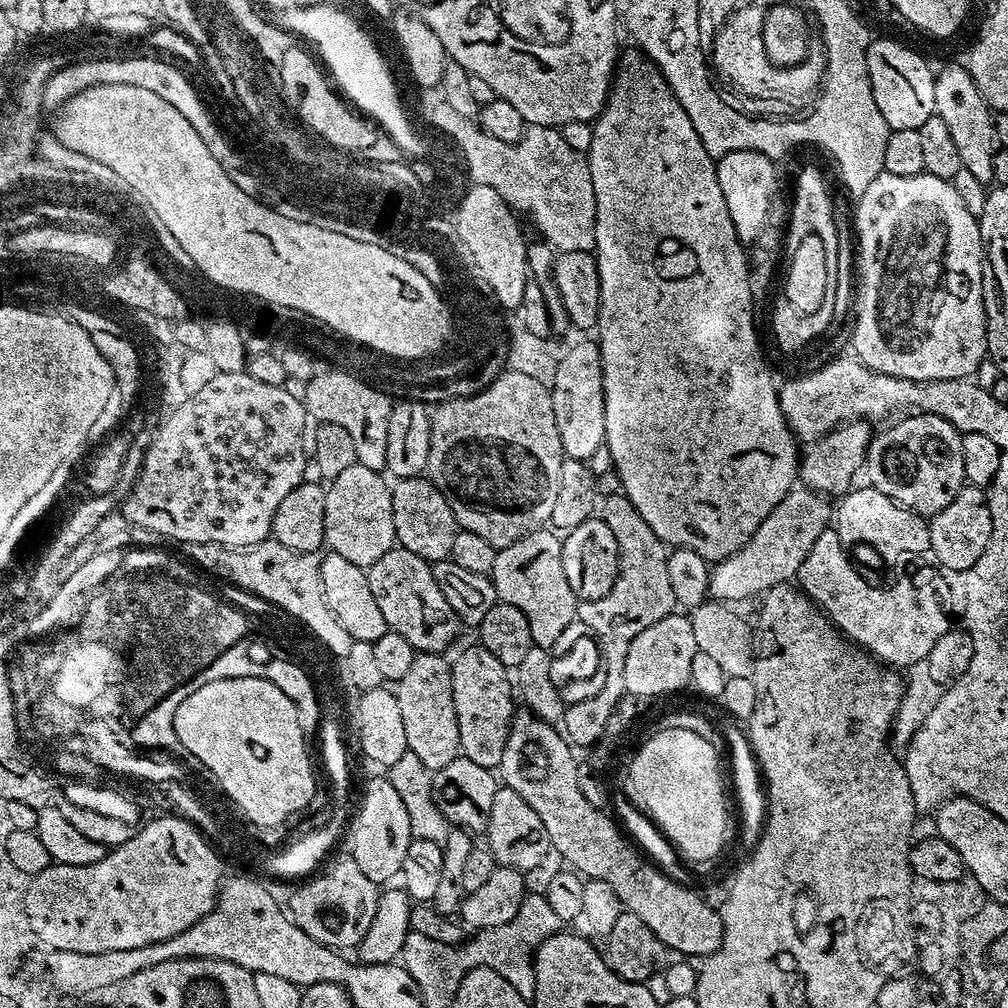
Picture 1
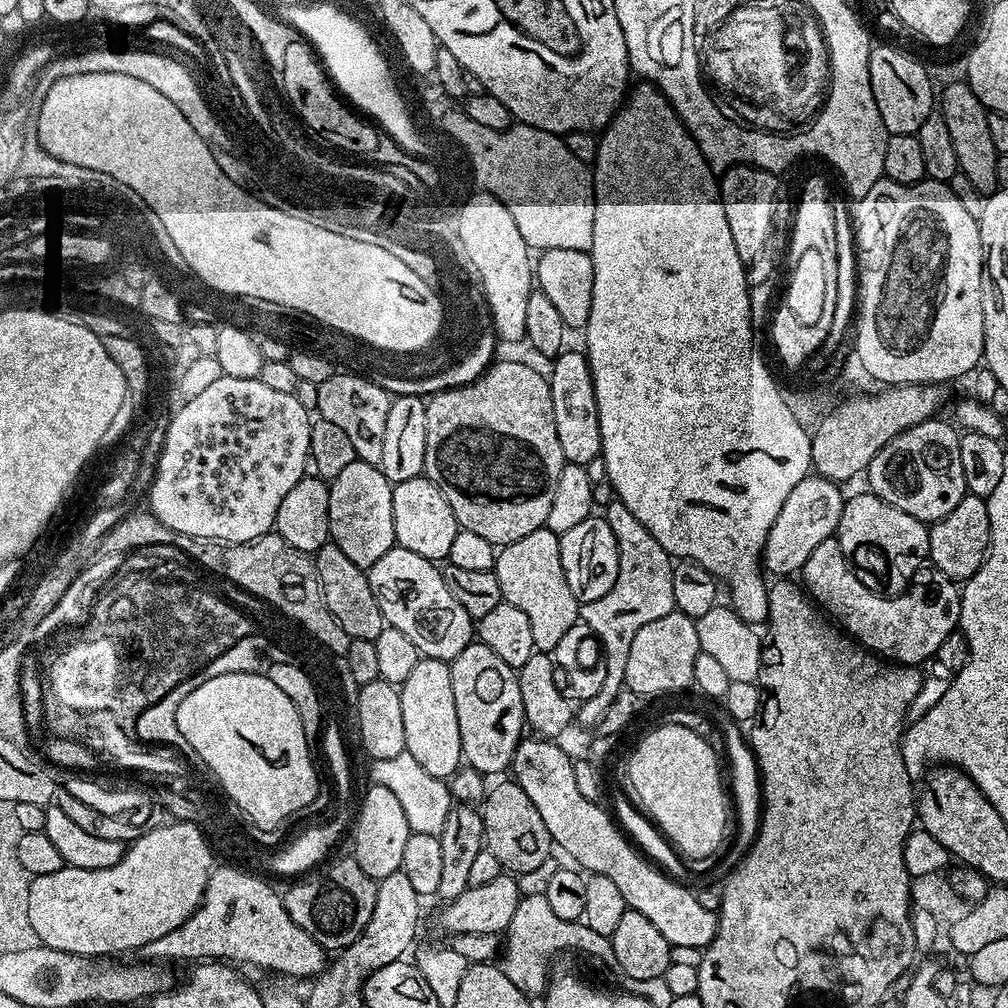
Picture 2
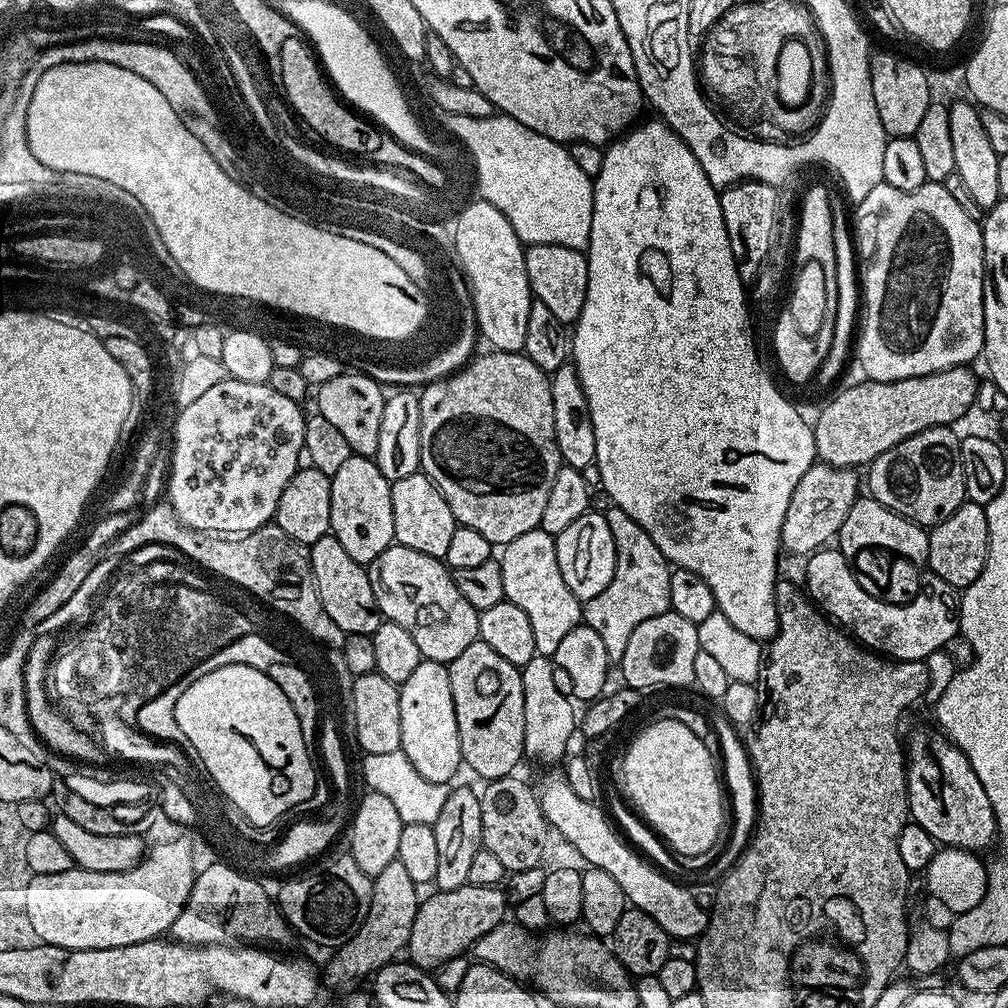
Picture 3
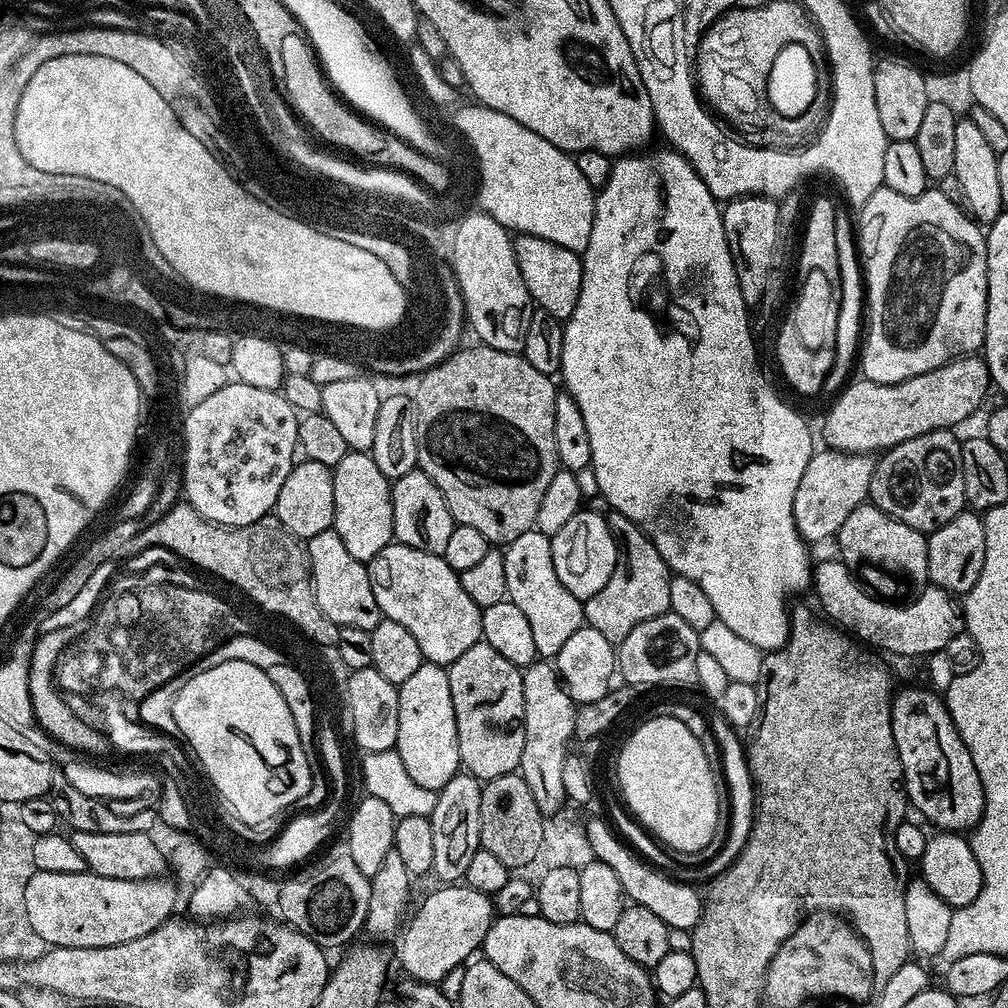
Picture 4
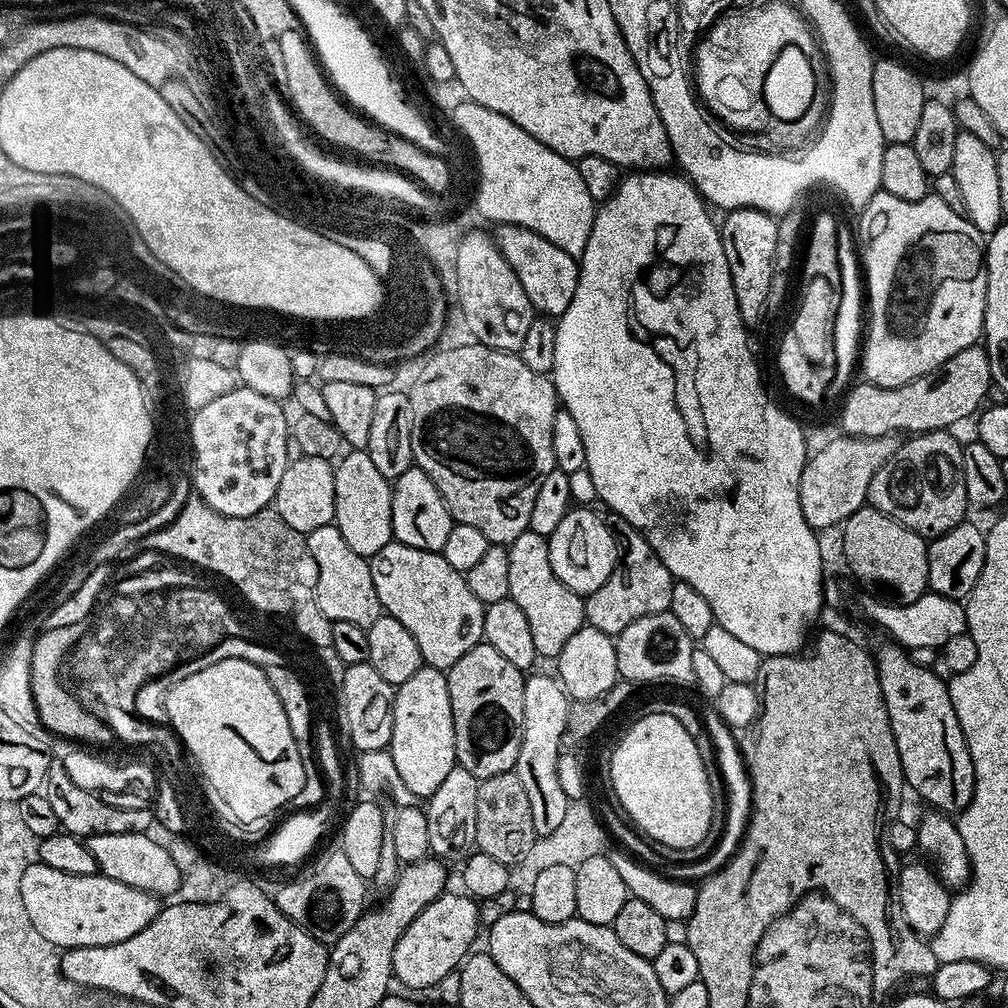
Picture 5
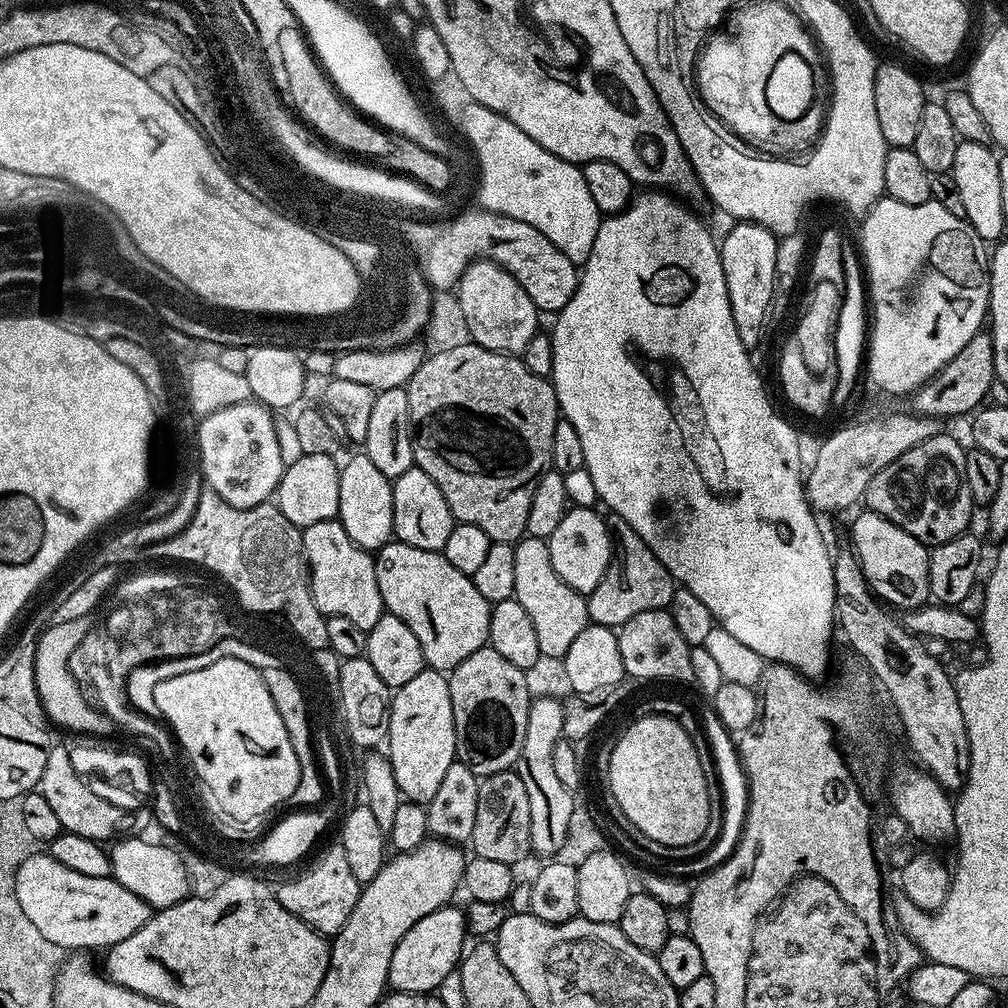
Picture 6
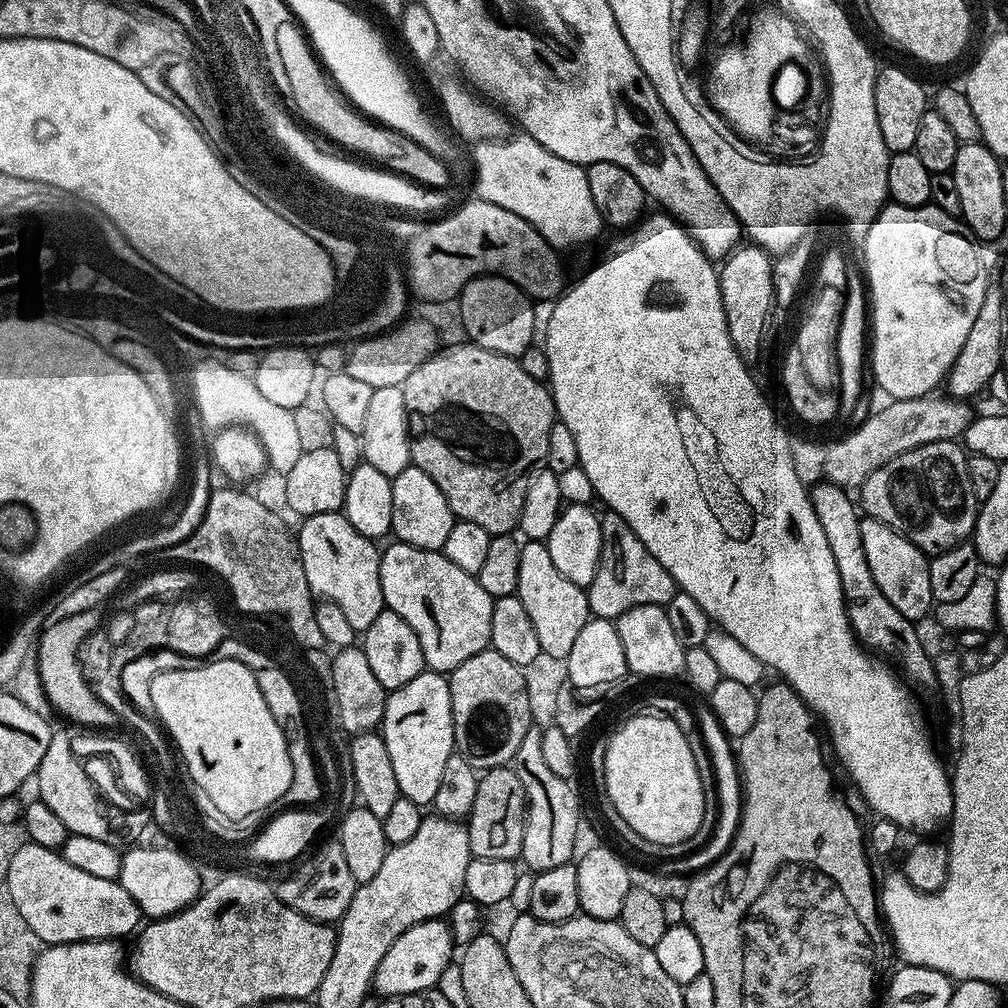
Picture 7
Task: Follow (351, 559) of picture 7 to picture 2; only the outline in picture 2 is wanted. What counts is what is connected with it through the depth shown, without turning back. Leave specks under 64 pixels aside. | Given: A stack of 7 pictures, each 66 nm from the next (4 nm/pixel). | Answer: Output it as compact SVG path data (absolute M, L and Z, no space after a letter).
M331 542L317 550L314 563L324 601L338 626L342 626L342 630L346 630L346 634L354 640L376 640L386 625L382 610L378 610L378 602L370 590L367 571L350 562L350 558L346 558L346 554L342 554L342 550Z

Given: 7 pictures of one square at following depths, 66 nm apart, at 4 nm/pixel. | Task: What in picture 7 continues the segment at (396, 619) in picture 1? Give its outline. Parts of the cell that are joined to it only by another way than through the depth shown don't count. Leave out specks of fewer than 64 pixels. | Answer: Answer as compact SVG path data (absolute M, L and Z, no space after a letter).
M392 542L380 554L380 581L387 611L401 616L406 626L418 634L418 646L422 646L425 665L431 671L450 674L462 666L466 658L474 658L474 654L491 645L490 614L494 598L482 590L477 577L466 574L466 570L458 570L458 566L454 566L443 551Z

